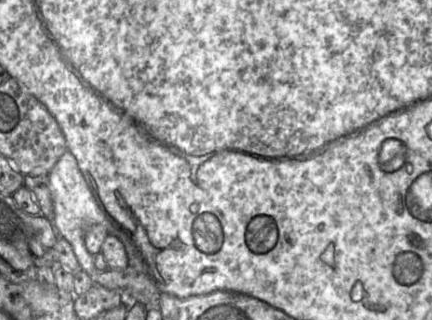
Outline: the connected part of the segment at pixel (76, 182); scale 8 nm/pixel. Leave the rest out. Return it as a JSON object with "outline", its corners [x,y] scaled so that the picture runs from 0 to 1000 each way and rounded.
{"outline":[[[153,472],[111,541],[113,594],[123,625],[125,675],[120,700],[137,741],[148,744],[164,766],[171,794],[185,825],[185,834],[208,866],[220,863],[225,841],[218,828],[218,803],[211,797],[197,769],[197,725],[215,703],[238,703],[252,731],[273,741],[289,766],[296,797],[296,834],[310,838],[319,853],[340,853],[340,831],[333,809],[296,738],[262,706],[250,688],[231,644],[227,641],[211,591],[206,588],[176,494],[162,472]]]}

